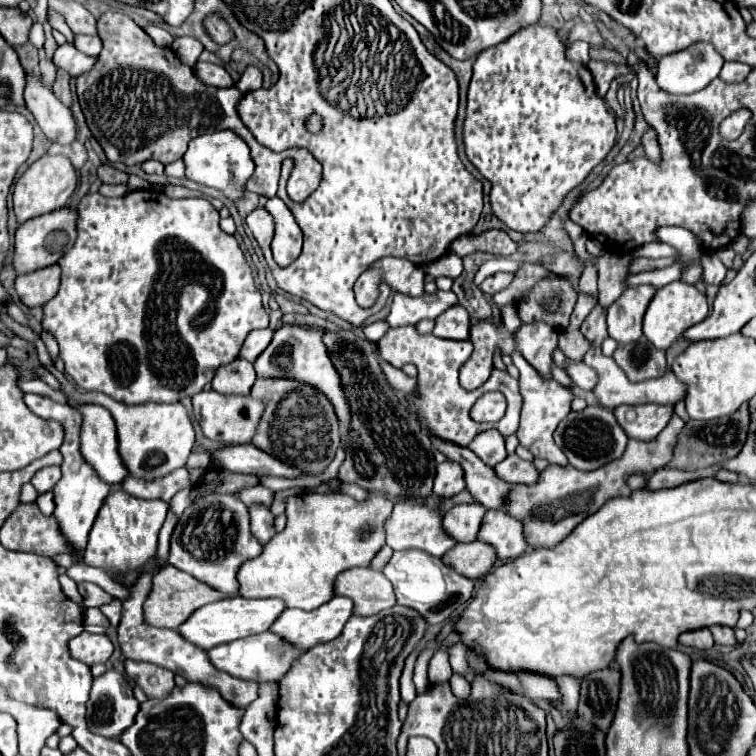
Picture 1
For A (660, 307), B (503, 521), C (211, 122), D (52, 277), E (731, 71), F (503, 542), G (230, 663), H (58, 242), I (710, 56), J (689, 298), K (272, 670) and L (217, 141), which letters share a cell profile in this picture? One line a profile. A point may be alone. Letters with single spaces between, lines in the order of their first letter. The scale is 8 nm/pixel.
A J
B F
C
D
E
G K
H
I
L

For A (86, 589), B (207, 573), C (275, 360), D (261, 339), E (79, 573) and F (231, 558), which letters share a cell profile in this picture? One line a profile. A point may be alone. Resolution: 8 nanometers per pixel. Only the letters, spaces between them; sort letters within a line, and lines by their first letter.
A
B F
C
D
E

